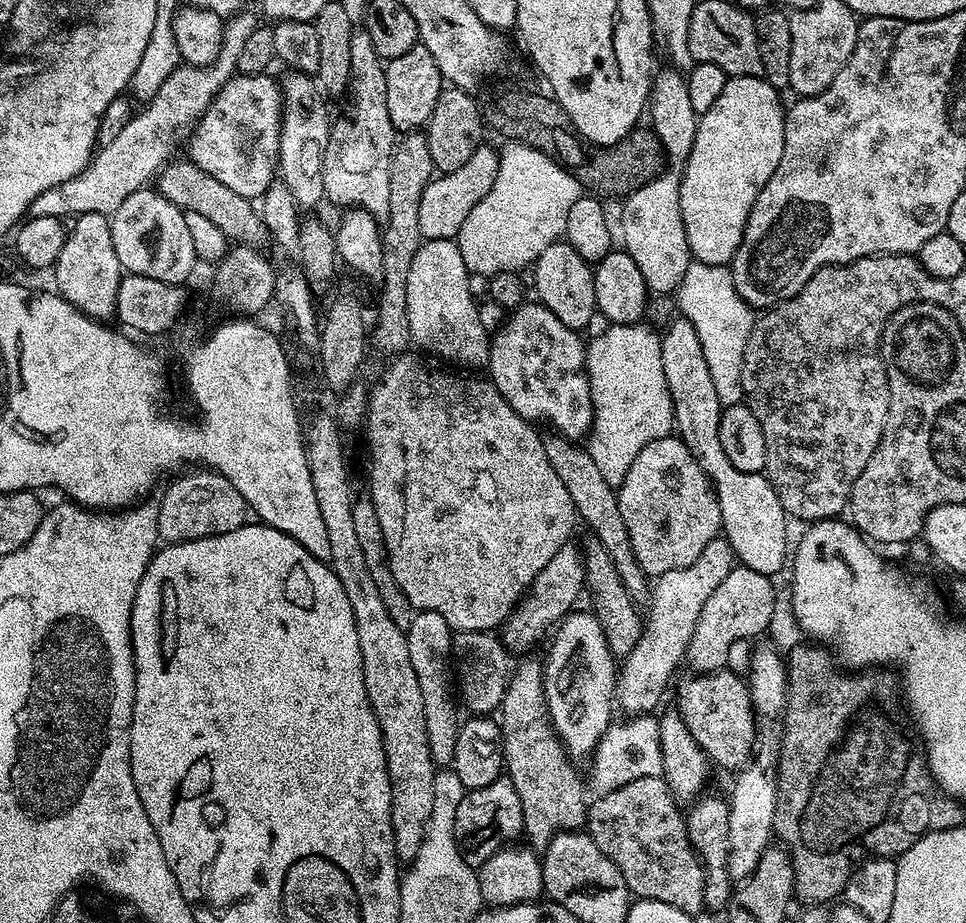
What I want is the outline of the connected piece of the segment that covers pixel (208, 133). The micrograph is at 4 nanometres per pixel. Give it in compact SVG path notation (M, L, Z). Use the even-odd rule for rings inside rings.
M237 74L220 88L220 92L210 102L200 119L196 121L187 137L187 155L210 178L218 178L222 186L234 190L234 194L242 194L242 198L253 202L264 197L267 190L278 176L280 162L280 119L284 116L284 97L280 95L280 85L268 74L241 75Z

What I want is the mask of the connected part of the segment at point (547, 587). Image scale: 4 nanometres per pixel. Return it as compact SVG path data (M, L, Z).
M572 542L564 544L562 550L558 550L558 554L554 554L554 558L550 558L550 562L546 562L542 574L538 574L538 578L534 578L534 582L524 593L524 597L520 599L515 610L504 621L502 639L509 653L531 653L528 651L544 635L547 637L560 621L577 607L576 599L579 598L580 592L582 596L586 585L584 583L584 558L581 549L575 548L574 545L575 543Z

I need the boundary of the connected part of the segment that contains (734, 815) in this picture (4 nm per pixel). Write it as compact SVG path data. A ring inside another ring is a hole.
M768 732L759 737L754 748L754 759L735 777L736 785L728 800L730 814L730 862L728 869L733 881L743 882L758 866L763 852L774 840L774 810L776 809L776 761L780 758L777 733Z

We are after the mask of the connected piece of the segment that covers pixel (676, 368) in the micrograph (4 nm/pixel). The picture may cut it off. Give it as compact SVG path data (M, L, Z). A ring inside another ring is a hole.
M677 315L676 320L672 320L668 324L668 329L662 332L660 336L660 345L662 346L662 370L666 374L666 386L670 390L670 398L672 399L672 419L674 421L675 431L680 437L680 441L686 446L686 450L690 450L690 454L694 454L694 458L698 462L698 466L702 466L702 470L708 475L713 488L716 489L716 496L720 500L720 523L722 525L722 536L727 540L728 545L732 547L735 559L745 568L755 570L763 576L773 577L784 566L786 566L788 555L790 552L790 544L788 548L788 524L789 517L784 511L782 502L778 502L778 494L774 490L774 486L768 481L764 472L747 472L746 470L738 470L738 466L734 466L734 462L730 462L730 458L726 458L726 450L722 450L722 438L720 437L720 413L722 405L718 398L718 390L714 390L714 378L710 378L710 370L706 366L706 354L702 354L702 342L698 342L698 332L694 330L694 326L685 316Z

